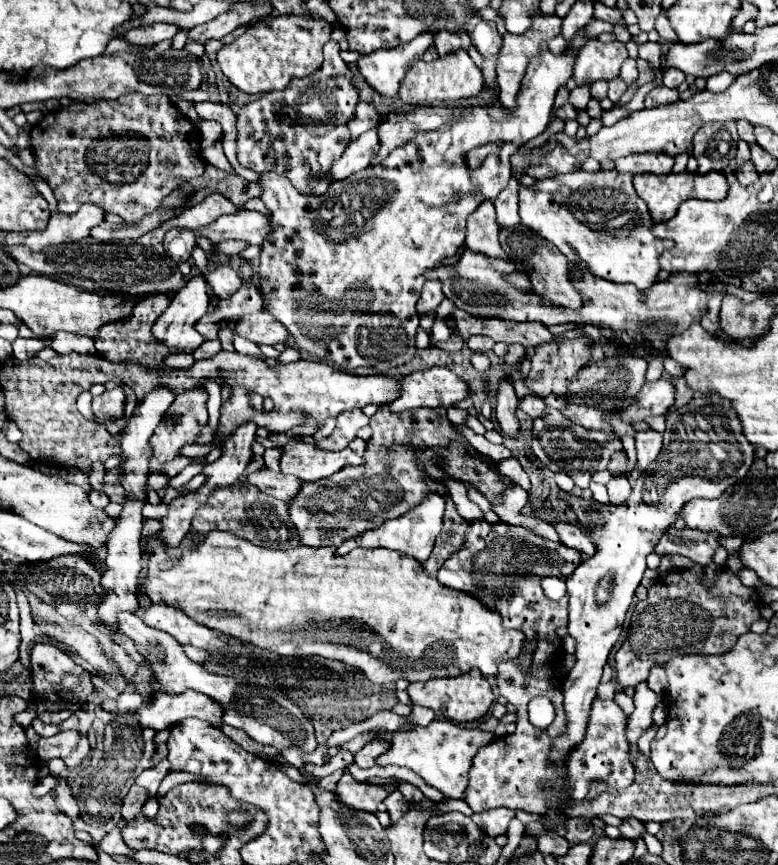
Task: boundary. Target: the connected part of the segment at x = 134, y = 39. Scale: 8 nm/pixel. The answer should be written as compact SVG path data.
M153 23L129 30L125 34L125 40L129 40L135 46L149 46L149 44L157 44L161 40L171 40L179 30L181 28L175 24Z

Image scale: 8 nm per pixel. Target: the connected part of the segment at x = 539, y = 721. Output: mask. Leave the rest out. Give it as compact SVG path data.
M544 696L533 698L528 704L530 722L539 729L545 729L553 722L554 713L551 701Z

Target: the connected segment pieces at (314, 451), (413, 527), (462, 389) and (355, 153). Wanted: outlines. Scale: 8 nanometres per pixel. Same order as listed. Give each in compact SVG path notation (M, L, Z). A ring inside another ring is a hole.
M289 440L281 450L281 472L293 474L299 480L321 480L335 474L343 466L361 464L361 458L349 448L341 452L325 452L303 440Z
M431 494L419 506L409 510L407 514L403 514L395 520L389 520L387 524L381 524L379 528L373 528L359 538L345 540L345 544L341 544L337 548L337 554L349 554L353 548L391 548L391 550L397 550L401 554L413 556L417 562L423 564L429 558L429 554L433 550L433 544L435 544L435 538L441 532L443 514L445 514L445 498L439 496L439 494Z
M429 368L399 378L399 398L389 402L391 412L403 412L413 408L439 408L453 406L469 396L467 384L447 368Z
M373 128L361 134L357 140L349 142L343 156L337 162L333 162L333 168L329 170L329 176L325 176L325 182L333 184L359 170L365 170L371 164L371 158L377 154L377 150L379 150L379 138L377 130Z

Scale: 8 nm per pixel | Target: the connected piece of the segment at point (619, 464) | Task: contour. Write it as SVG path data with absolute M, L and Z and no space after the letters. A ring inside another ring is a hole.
M619 450L619 452L613 454L607 470L611 472L611 476L623 476L623 474L627 474L627 464L629 464L627 454L623 450Z

